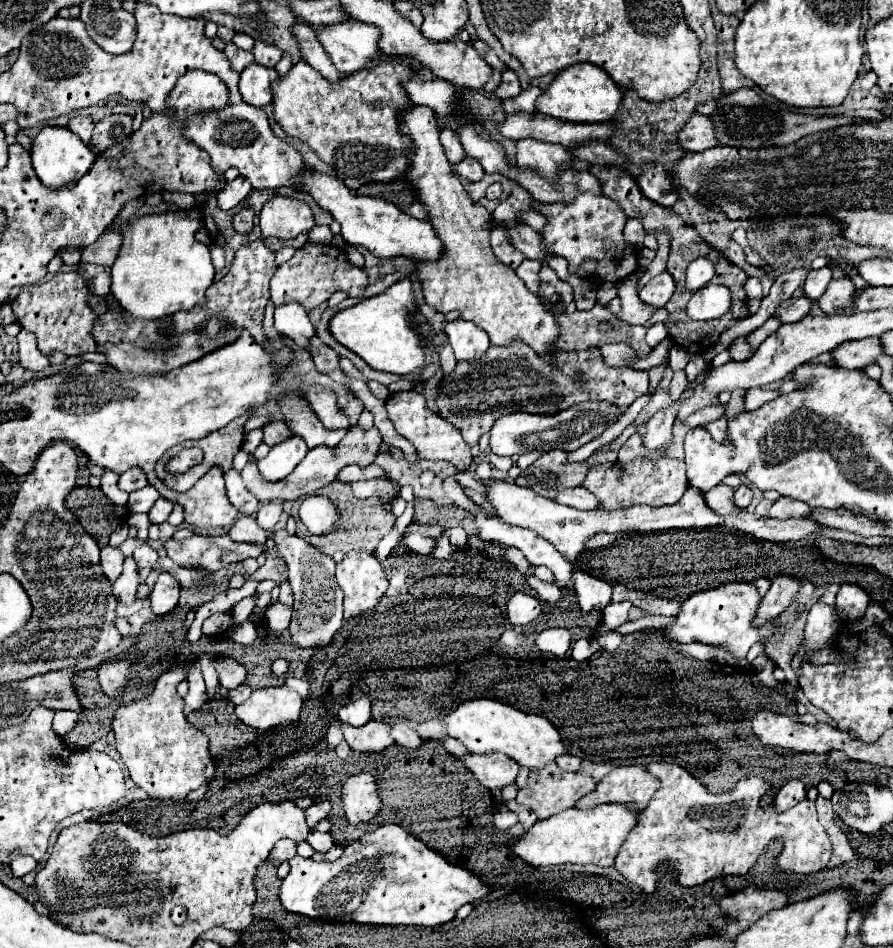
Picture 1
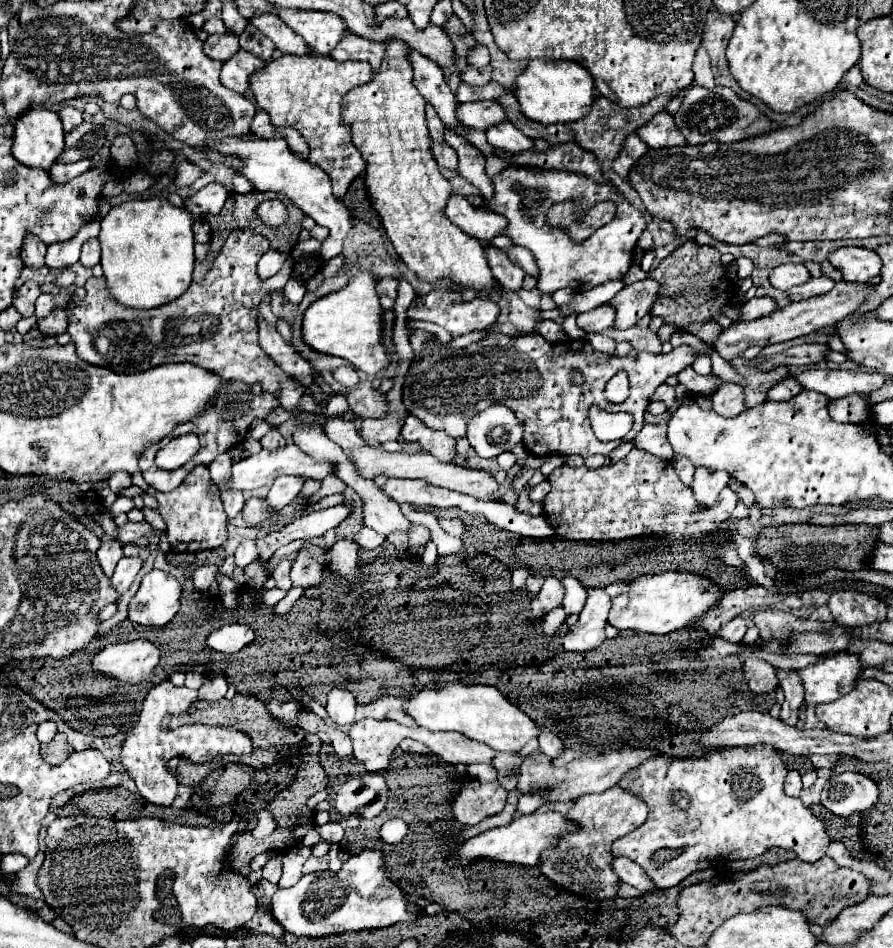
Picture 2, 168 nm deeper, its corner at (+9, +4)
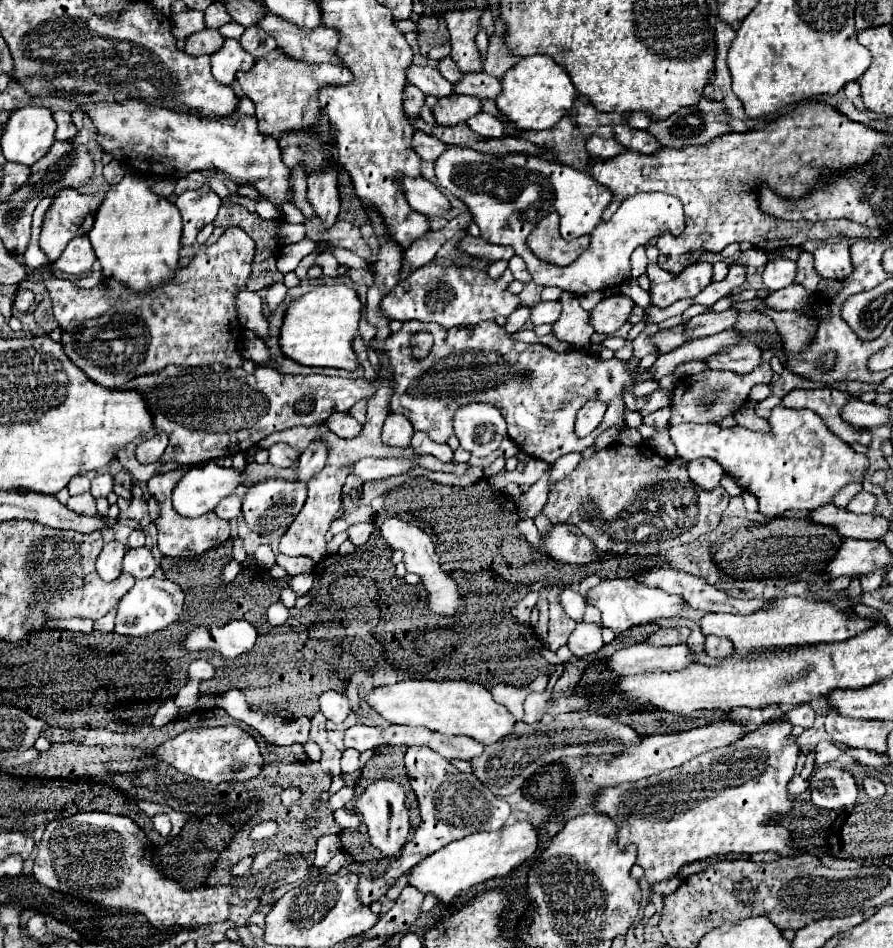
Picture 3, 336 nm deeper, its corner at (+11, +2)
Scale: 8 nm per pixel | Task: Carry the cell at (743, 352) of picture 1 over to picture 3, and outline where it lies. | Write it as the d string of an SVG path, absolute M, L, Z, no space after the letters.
M679 324L679 326L675 326L675 328L667 328L667 330L659 332L659 334L653 338L655 346L659 348L659 352L667 352L667 350L671 350L673 346L681 346L685 340L687 340L687 336L685 336L685 324Z

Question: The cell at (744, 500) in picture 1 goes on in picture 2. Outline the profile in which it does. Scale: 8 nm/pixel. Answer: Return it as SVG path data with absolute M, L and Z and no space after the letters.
M637 448L617 464L595 470L563 464L549 476L549 482L553 488L543 500L543 514L551 520L557 536L577 542L615 542L651 536L663 538L665 544L675 544L715 532L737 506L737 494L725 488L719 500L705 510L705 506L693 498L693 490L679 480L669 460Z

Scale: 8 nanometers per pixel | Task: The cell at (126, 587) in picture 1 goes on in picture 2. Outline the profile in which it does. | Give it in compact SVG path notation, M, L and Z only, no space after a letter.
M123 556L115 568L115 574L111 576L111 584L117 588L117 592L125 592L129 590L129 586L133 584L135 576L139 574L143 566L143 560L137 556L137 558L129 558L129 556Z

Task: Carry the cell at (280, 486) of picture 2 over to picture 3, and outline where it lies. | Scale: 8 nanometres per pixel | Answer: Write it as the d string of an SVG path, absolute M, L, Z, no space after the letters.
M311 444L303 454L301 458L297 460L297 466L295 466L295 480L293 482L301 482L301 484L309 484L311 478L315 474L319 474L325 466L325 460L327 460L327 450L325 446L321 444Z

